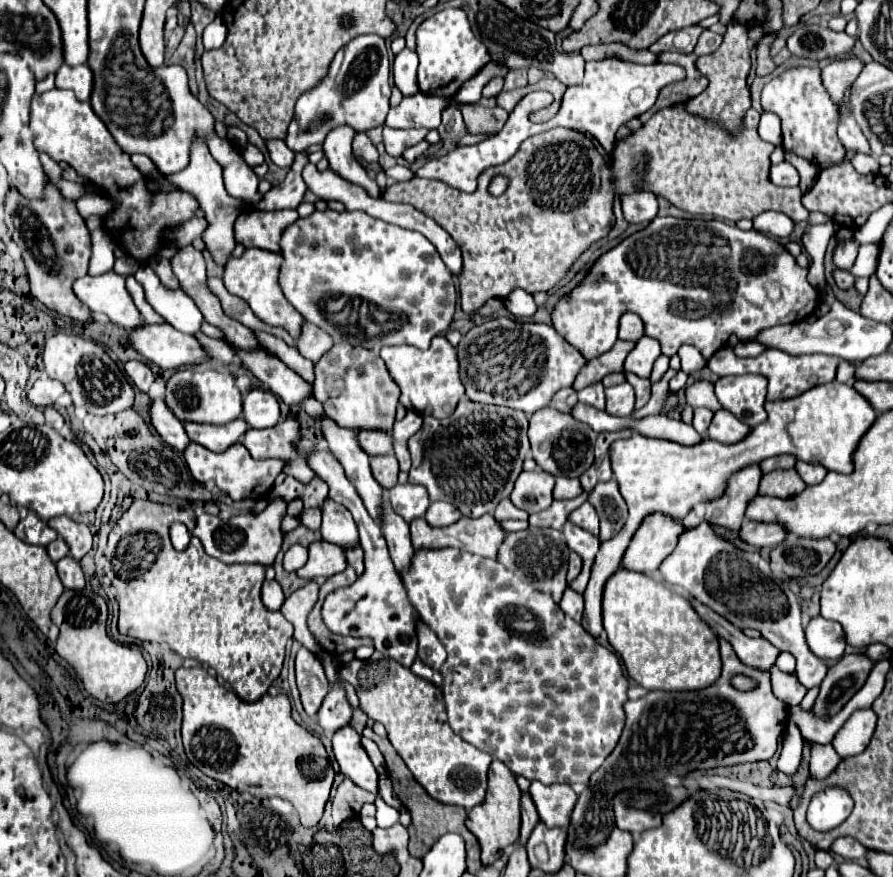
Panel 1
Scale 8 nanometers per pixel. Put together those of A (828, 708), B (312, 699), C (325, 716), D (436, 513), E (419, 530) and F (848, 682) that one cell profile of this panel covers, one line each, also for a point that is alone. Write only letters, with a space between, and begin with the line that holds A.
A F
B
C
D
E

